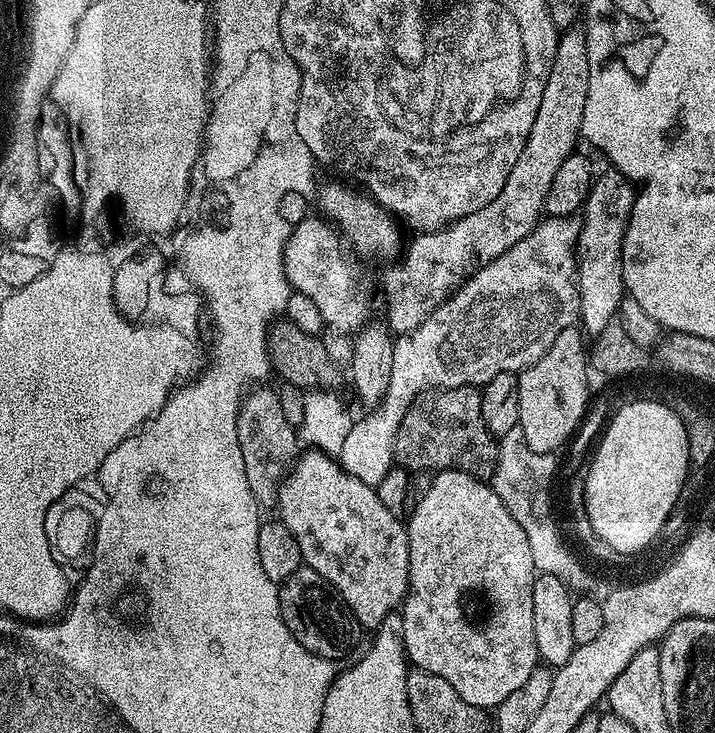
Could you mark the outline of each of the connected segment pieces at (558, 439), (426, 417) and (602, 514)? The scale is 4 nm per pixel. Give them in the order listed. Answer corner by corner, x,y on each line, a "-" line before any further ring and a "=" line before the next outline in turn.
579,327
563,328
550,342
542,358
523,369
518,376
519,428
530,446
530,450
541,454
556,454
560,447
573,439
574,433
585,417
590,404
588,396
588,372
590,358
586,353
586,342
580,338
=
467,384
453,388
430,388
415,396
398,426
393,461
413,474
465,472
477,478
491,477
496,469
497,437
482,422
480,388
=
635,398
618,408
607,421
600,443
594,448
596,457
586,469
584,505
593,530
617,553
640,552
660,531
672,512
679,505
679,494
688,474
688,439
684,424
666,403
645,398

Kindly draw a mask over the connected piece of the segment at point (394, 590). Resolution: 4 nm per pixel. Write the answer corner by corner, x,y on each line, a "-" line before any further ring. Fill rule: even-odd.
308,450
292,465
292,471
285,476
276,499
278,519
298,538
301,561
307,567
318,570
322,578
336,587
336,593
352,611
352,617
361,629
375,630
383,618
396,612
408,594
408,571
410,570
410,550
408,530
405,521
390,514
382,506
375,487
366,482
358,482
329,453

